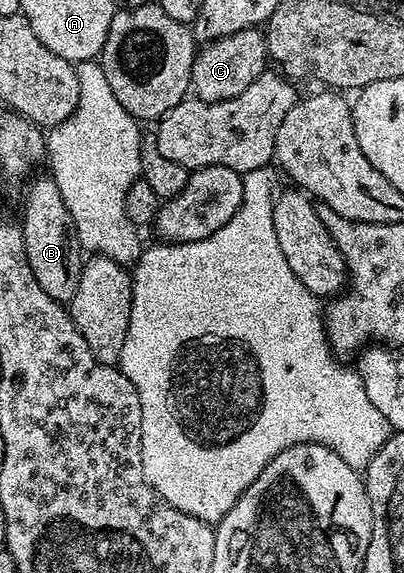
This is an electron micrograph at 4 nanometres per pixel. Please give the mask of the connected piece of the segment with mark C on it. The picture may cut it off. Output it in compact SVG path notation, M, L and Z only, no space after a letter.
M258 27L237 30L237 34L222 36L204 43L196 51L191 71L190 91L198 99L212 104L237 98L262 74L268 71L267 37Z

